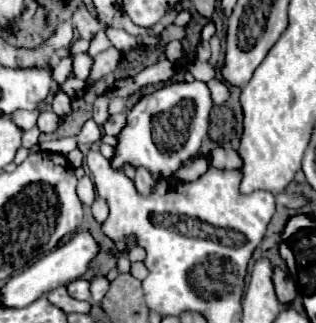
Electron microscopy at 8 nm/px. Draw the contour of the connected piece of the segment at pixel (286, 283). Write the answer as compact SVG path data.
M281 268L273 270L273 284L275 284L275 292L277 292L277 300L281 304L291 304L295 300L295 282L291 280L291 276L287 272L283 272Z

